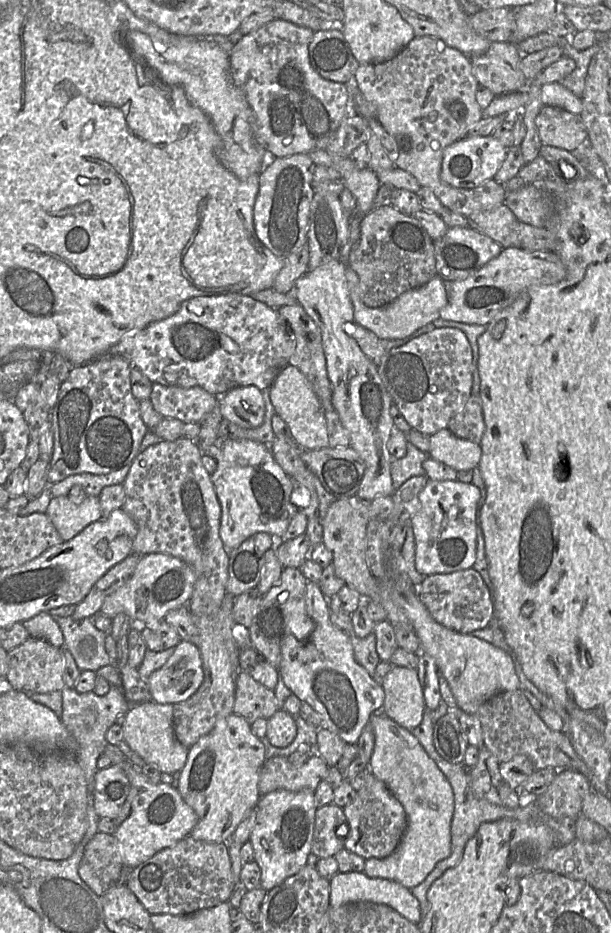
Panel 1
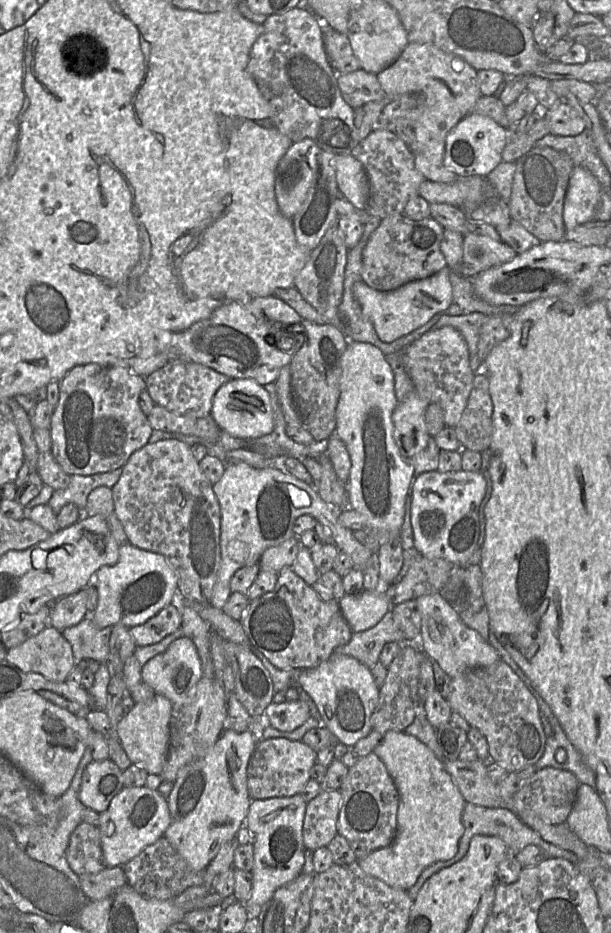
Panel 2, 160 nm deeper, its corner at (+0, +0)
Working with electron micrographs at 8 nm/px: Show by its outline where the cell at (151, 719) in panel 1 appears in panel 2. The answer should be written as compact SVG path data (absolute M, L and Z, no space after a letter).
M155 694L148 702L135 703L133 708L120 720L117 732L120 744L129 760L149 774L160 775L166 762L169 748L169 723L172 703L166 697Z

